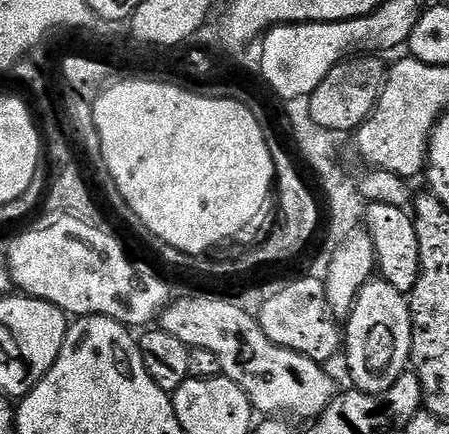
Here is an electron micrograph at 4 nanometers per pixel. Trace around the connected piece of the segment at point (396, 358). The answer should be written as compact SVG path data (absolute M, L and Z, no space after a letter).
M371 279L354 300L354 312L350 314L344 325L344 357L346 353L346 365L350 368L350 377L353 388L358 389L361 393L383 393L392 387L392 383L396 383L396 379L400 379L402 373L407 372L410 365L410 348L412 347L412 319L410 318L410 302L407 294L396 291L396 287L392 287L387 281L381 279Z

